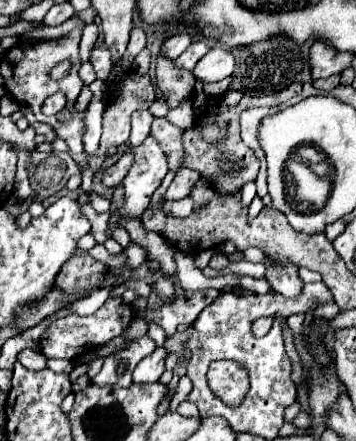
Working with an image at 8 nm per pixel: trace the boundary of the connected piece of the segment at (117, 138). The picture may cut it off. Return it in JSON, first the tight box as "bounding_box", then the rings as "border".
{"bounding_box":[91,70,155,172],"border":[[[133,70],[127,72],[125,80],[121,82],[121,90],[115,102],[107,104],[103,112],[103,136],[99,146],[99,158],[91,158],[91,170],[95,172],[107,154],[107,148],[125,144],[131,130],[131,114],[135,110],[149,108],[155,102],[155,88],[151,84],[149,74],[137,76]]]}

